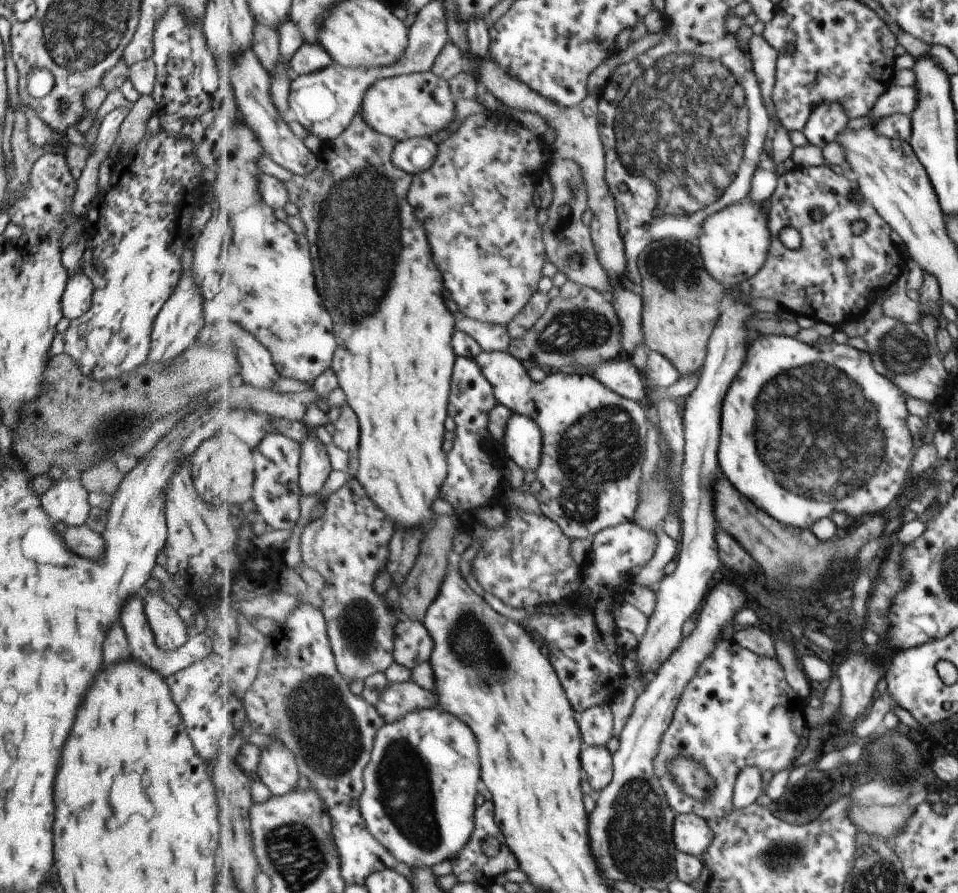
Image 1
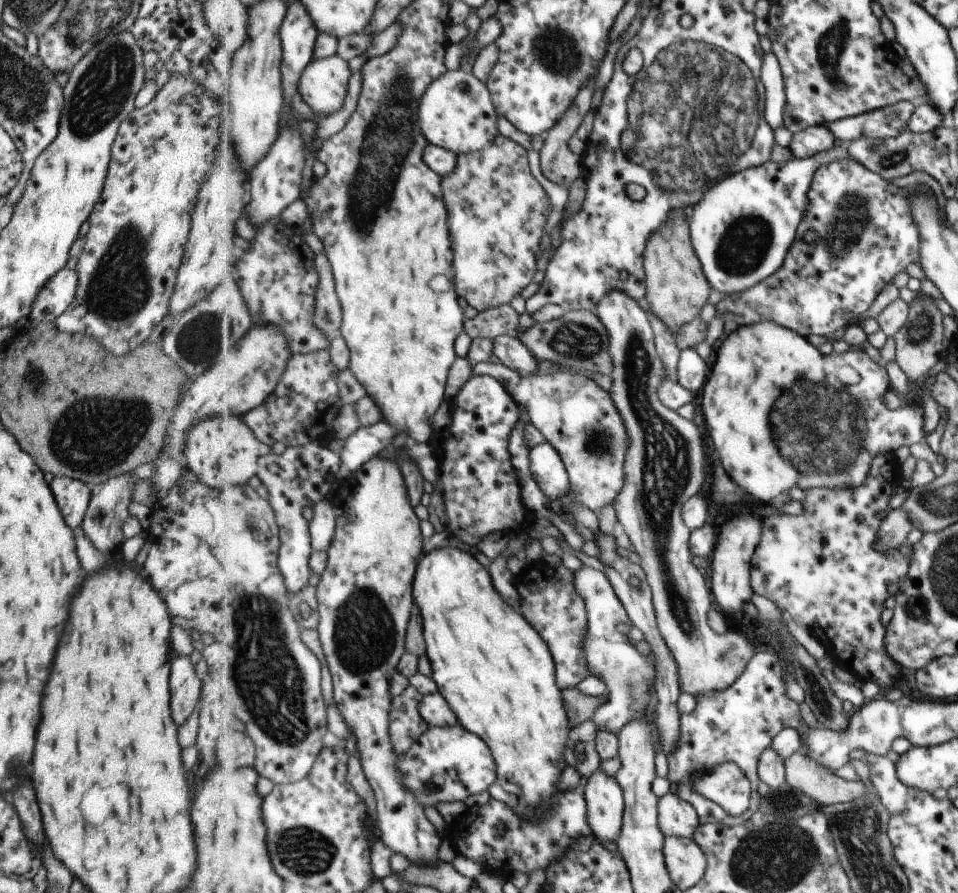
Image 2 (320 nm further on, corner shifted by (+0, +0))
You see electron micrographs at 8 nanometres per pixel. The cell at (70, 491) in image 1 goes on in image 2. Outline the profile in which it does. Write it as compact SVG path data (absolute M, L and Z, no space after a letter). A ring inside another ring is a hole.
M54 476L48 484L55 504L69 528L75 528L83 520L90 490L84 482L64 476Z

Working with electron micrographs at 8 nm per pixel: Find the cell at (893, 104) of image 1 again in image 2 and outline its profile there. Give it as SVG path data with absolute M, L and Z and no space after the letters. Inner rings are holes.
M901 101L872 113L847 117L829 123L827 128L831 134L834 134L837 142L844 140L845 142L853 142L863 137L893 138L907 130L908 120L913 109L913 104L909 101Z

